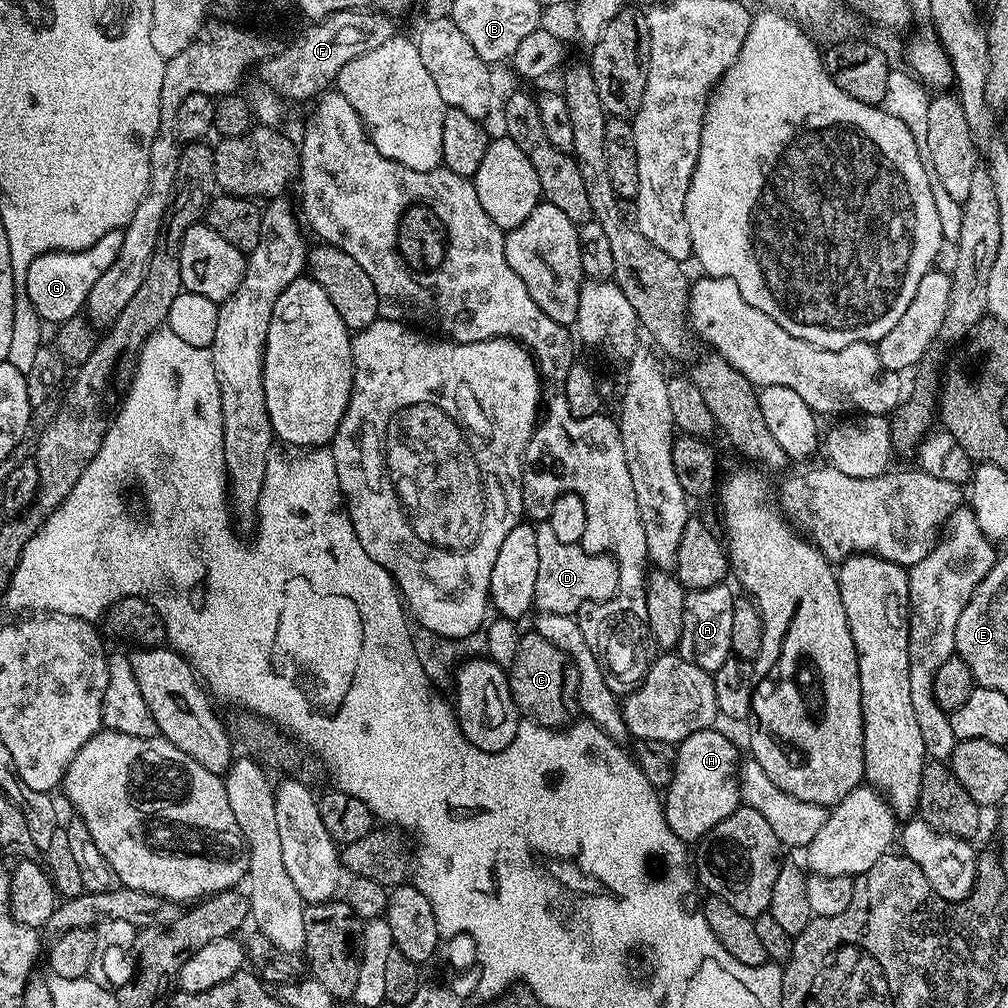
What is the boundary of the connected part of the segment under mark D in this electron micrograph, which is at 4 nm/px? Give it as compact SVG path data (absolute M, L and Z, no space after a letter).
M546 522L535 525L538 548L538 578L534 586L535 607L540 612L571 616L589 602L603 602L612 597L620 585L620 571L615 566L600 568L604 556L585 552L579 544L558 542L554 530Z

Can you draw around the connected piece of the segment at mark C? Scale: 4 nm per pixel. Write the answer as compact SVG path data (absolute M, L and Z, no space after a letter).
M533 630L525 631L521 635L514 662L506 672L517 709L529 721L543 724L545 728L567 725L570 720L568 712L577 711L578 700L570 687L570 680L568 684L568 674L570 678L568 657Z

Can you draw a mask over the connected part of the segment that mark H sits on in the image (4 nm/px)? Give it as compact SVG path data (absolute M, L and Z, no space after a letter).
M719 727L703 728L690 738L686 738L676 749L676 769L674 778L668 784L666 791L663 793L664 813L666 822L674 834L685 842L699 842L703 840L705 834L714 830L722 818L730 818L736 808L741 807L740 798L740 766L742 755L736 749L736 744L724 732L719 732Z

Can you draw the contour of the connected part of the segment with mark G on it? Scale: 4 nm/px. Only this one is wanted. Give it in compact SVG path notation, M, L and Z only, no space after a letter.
M115 228L110 230L110 234L102 234L102 238L94 242L94 246L73 252L47 252L34 258L34 262L30 262L30 270L26 270L26 292L45 325L62 326L68 319L81 315L85 311L90 290L94 290L94 282L98 282L98 278L106 274L110 266L114 266L114 258L118 258L118 252L122 250L123 238L123 231Z

